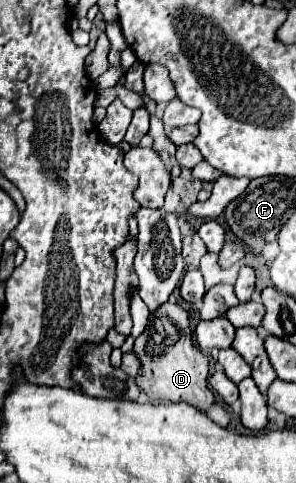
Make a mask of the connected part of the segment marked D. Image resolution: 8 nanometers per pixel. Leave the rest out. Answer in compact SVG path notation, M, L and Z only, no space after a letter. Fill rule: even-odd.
M166 302L152 312L146 330L134 342L134 352L142 360L138 386L148 392L150 400L184 400L196 408L208 408L214 402L214 394L208 388L208 358L194 346L188 314L180 304Z

